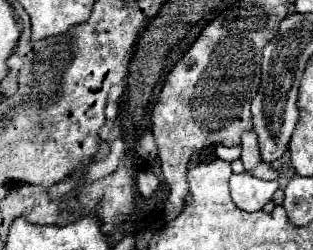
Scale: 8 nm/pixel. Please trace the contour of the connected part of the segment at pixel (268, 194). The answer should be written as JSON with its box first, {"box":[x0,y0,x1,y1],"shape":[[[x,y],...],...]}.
{"box":[230,173,278,213],"shape":[[[232,173],[230,177],[230,193],[232,201],[238,209],[254,213],[260,211],[268,201],[272,201],[274,191],[278,189],[278,181],[264,181],[256,179],[250,173]]]}

